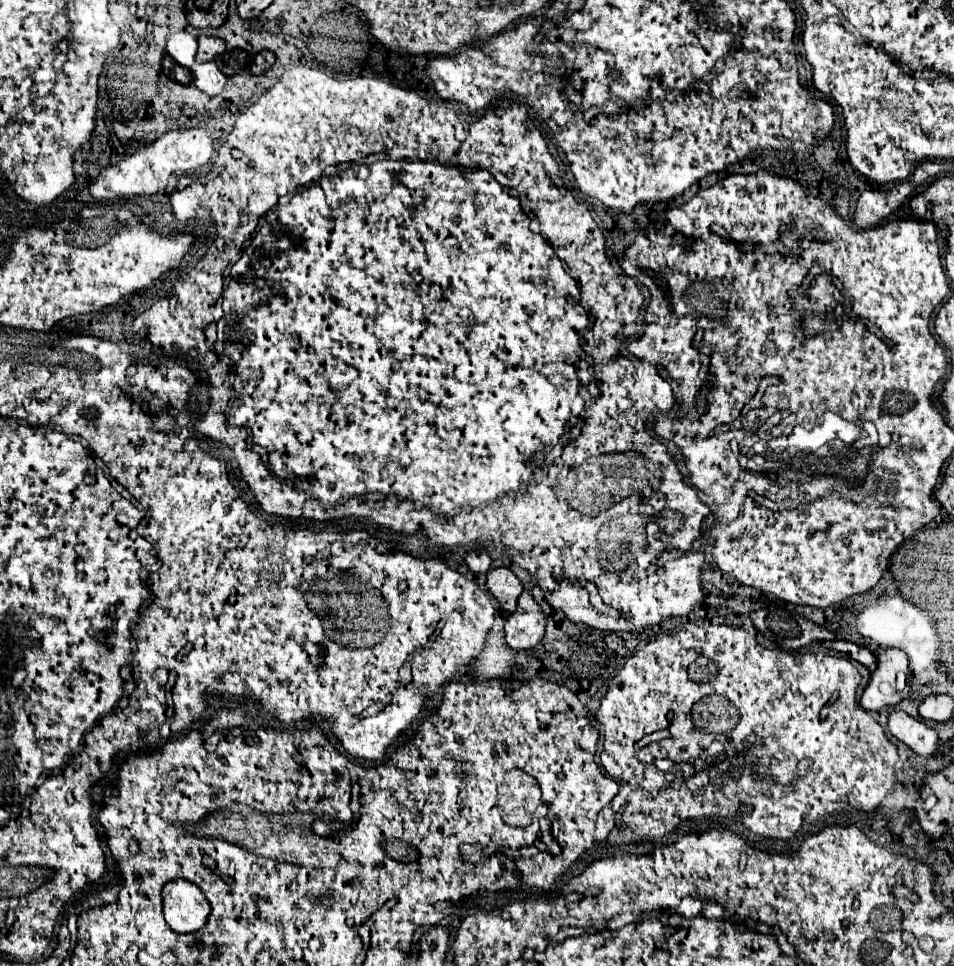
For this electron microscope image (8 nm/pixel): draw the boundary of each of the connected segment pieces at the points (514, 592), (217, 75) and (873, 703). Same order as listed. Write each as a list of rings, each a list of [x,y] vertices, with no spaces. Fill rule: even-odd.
[[[499,566],[487,572],[487,588],[499,600],[501,608],[507,612],[515,610],[517,598],[523,592],[521,580],[505,566]]]
[[[195,62],[189,70],[191,70],[191,76],[193,76],[193,84],[201,92],[205,92],[209,96],[217,96],[223,90],[225,76],[219,72],[215,62],[205,62],[205,64]]]
[[[895,648],[879,652],[877,670],[871,672],[871,678],[859,698],[859,706],[863,710],[881,710],[887,706],[895,706],[909,696],[908,674],[909,662],[905,652]],[[898,673],[904,673],[907,677],[907,685],[903,691],[896,688]]]

